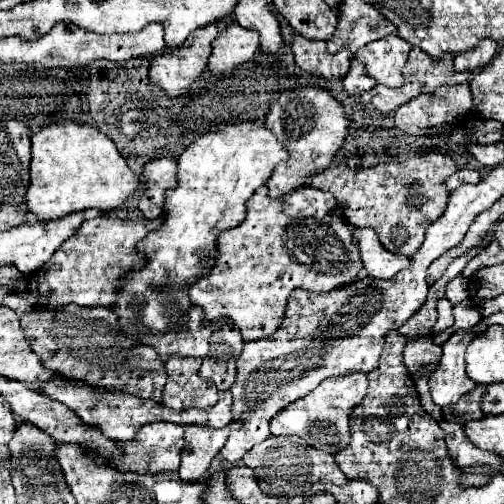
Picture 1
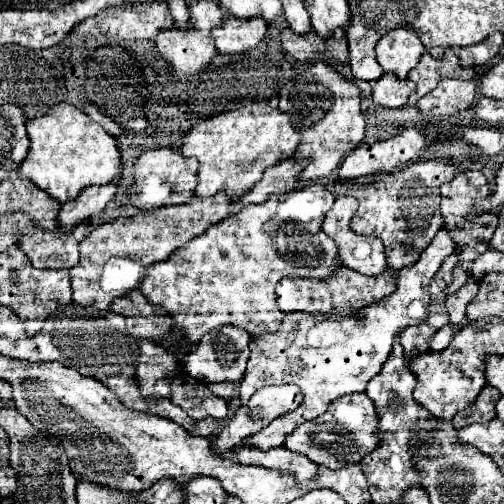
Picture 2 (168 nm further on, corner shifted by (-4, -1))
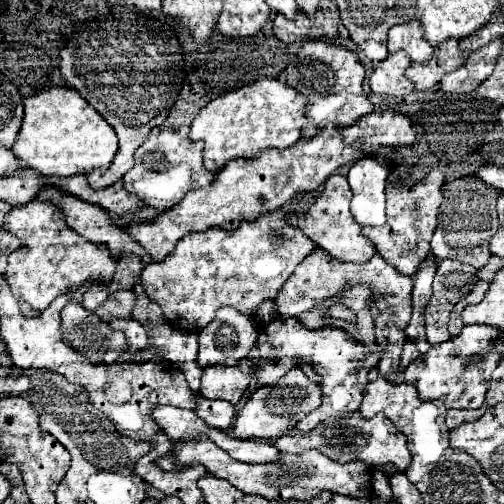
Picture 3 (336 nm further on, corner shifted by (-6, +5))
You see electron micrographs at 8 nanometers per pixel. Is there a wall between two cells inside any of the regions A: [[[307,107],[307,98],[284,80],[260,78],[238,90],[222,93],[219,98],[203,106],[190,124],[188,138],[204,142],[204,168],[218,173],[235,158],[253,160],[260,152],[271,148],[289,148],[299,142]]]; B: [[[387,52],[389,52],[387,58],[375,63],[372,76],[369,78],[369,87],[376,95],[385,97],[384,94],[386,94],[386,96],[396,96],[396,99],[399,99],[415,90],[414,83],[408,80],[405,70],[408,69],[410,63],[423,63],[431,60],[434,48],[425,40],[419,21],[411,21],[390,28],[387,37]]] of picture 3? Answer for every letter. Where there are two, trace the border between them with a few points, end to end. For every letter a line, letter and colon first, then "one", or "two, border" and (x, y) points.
A: one
B: two, border (389, 53), (402, 50), (411, 62)

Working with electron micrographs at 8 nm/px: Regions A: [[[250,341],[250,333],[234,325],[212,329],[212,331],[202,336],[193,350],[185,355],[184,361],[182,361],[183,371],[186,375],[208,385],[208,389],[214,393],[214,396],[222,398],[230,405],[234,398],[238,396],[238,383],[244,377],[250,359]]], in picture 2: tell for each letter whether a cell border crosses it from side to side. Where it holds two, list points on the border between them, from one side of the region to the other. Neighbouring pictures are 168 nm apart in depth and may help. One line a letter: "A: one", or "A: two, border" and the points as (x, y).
A: two, border (237, 384), (232, 381), (223, 380), (208, 385)

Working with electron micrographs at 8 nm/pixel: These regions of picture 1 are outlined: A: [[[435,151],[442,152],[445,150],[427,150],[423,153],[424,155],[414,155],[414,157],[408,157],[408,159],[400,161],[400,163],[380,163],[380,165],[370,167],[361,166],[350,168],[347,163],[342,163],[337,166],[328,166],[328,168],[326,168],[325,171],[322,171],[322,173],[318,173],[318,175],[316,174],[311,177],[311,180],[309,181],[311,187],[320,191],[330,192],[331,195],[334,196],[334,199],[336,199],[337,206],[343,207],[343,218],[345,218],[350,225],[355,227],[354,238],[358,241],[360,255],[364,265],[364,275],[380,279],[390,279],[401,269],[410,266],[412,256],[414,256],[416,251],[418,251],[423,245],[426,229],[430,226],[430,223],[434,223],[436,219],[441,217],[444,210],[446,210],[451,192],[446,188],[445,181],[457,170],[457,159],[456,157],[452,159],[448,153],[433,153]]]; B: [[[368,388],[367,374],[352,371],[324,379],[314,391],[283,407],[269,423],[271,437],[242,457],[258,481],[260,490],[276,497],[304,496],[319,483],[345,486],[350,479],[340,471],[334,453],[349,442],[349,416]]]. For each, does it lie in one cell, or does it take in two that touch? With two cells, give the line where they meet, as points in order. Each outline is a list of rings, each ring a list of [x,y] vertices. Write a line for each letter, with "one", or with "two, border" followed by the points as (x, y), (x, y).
A: two, border (355, 228), (369, 227), (386, 249), (411, 257)
B: two, border (271, 434), (297, 435), (311, 446), (326, 450), (332, 456)

